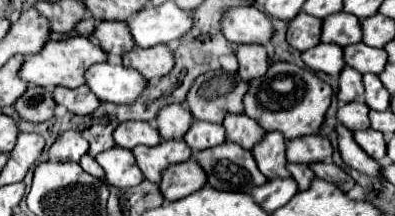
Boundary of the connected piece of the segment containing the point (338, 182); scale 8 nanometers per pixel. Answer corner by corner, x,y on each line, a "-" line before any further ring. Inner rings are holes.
315,162
315,164
311,164
311,170
315,172
317,178
335,184
335,186
341,188
343,192
347,192
347,190
351,190
351,188
355,186
355,180
353,180
349,174
345,174
345,172
343,172
337,164
333,164
333,162

